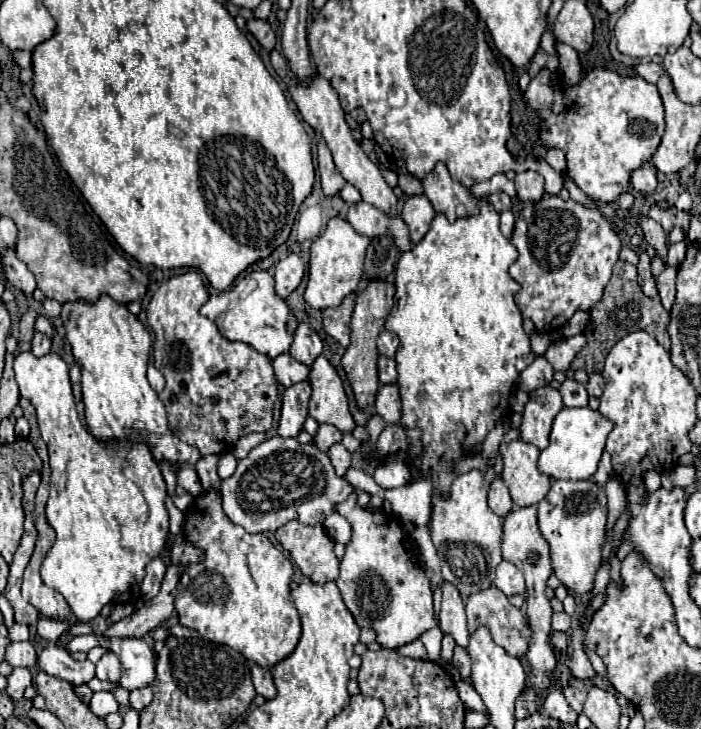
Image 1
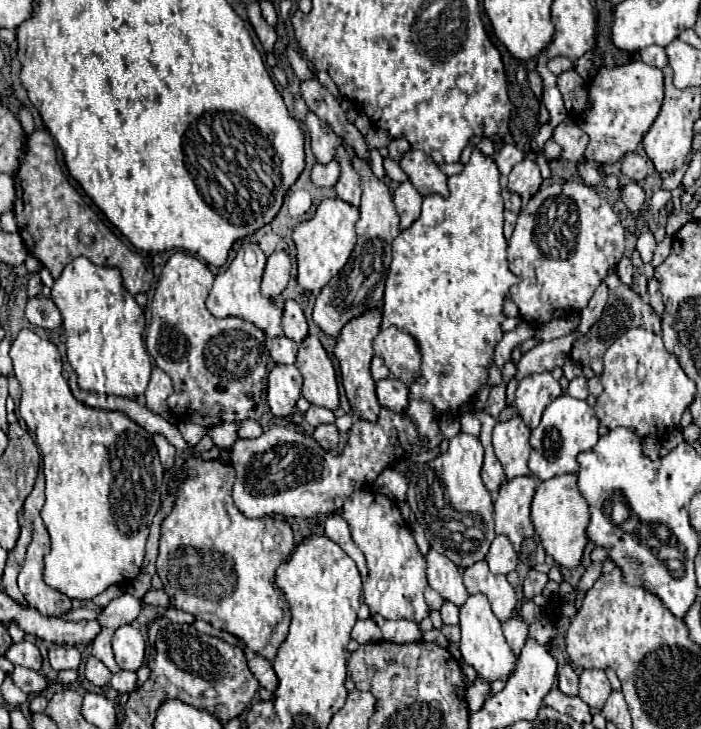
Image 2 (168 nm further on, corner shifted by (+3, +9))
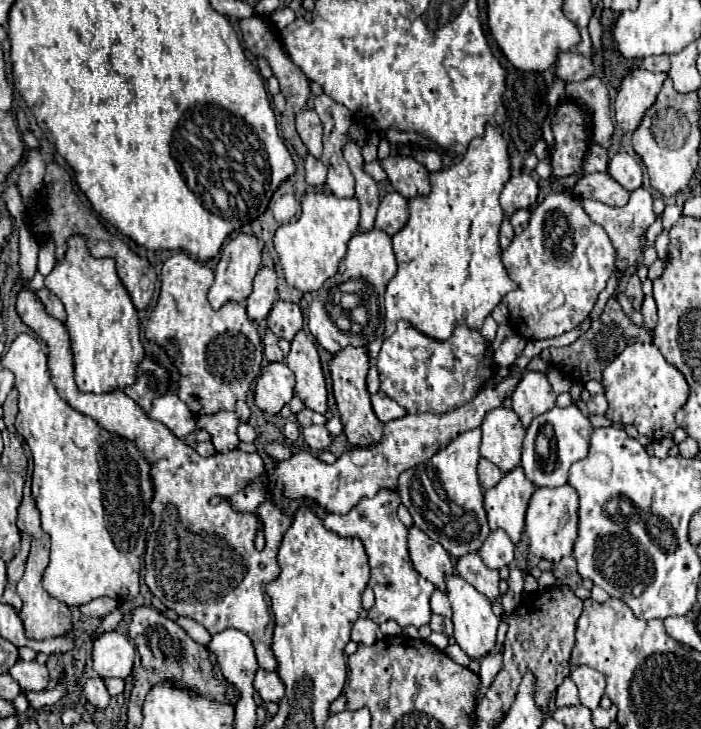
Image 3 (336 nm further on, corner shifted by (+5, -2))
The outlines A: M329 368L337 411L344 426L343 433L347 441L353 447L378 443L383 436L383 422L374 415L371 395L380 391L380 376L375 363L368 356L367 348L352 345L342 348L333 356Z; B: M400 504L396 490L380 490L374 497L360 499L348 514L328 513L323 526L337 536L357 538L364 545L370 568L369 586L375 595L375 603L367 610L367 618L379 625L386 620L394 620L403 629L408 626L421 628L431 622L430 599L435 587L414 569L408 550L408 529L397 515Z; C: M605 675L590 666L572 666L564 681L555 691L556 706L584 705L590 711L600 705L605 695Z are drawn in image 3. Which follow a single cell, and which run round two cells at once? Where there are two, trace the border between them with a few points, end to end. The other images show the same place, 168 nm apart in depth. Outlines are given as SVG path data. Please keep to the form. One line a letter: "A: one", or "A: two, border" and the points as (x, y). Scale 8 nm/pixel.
A: two, border (372, 362), (368, 365), (365, 379), (367, 392), (370, 395)
B: one
C: two, border (569, 675), (577, 687), (578, 698), (581, 704)

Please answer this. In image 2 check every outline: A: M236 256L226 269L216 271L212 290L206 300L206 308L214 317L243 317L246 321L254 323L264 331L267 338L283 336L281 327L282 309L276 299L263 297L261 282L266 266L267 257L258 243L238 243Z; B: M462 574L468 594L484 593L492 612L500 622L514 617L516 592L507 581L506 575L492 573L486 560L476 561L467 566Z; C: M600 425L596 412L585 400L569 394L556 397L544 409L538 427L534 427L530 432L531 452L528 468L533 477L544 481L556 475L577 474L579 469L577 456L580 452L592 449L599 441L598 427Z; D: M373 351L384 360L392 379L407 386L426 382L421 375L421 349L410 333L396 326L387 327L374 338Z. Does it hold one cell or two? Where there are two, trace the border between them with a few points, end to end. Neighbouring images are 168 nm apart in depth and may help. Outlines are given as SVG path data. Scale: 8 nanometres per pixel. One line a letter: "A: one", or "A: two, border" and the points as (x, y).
A: one
B: one
C: one
D: one

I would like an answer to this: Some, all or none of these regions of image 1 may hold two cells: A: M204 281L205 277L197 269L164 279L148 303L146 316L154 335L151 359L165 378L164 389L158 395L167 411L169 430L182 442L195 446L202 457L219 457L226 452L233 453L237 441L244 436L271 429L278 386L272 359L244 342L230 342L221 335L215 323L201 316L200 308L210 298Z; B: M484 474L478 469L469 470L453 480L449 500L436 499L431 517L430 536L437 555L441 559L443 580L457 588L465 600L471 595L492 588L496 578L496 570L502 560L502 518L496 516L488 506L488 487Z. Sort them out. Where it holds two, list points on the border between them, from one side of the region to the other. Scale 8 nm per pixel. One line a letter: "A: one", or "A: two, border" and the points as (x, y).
A: one
B: one

